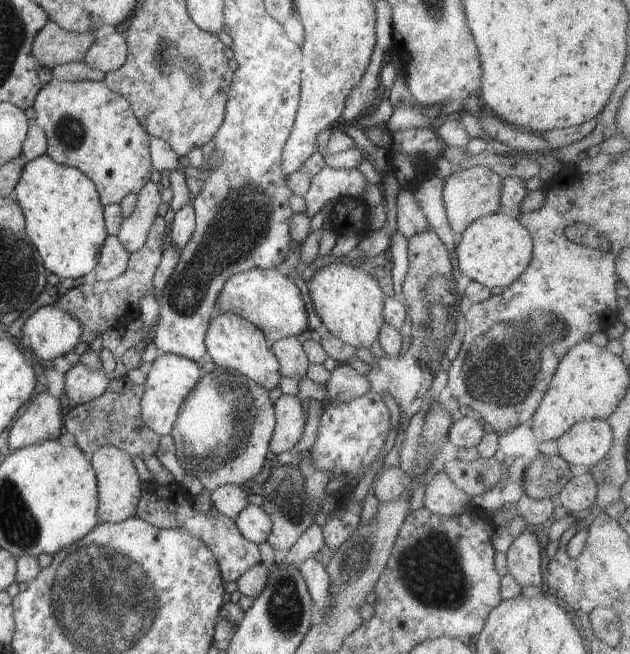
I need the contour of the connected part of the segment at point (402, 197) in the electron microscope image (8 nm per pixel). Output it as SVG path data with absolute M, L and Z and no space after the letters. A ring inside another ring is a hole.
M402 188L397 195L396 220L398 232L408 239L431 228L425 212L409 188Z

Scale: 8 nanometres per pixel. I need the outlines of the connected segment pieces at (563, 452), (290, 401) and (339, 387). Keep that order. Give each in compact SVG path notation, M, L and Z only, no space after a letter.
M604 419L578 421L557 440L557 444L559 455L566 462L588 468L609 456L613 430Z
M283 394L274 404L275 427L269 442L269 450L275 455L293 446L302 438L306 424L306 406L296 395Z
M347 364L337 365L325 385L328 388L328 394L322 401L324 409L330 403L333 405L343 403L371 391L367 376L358 373Z

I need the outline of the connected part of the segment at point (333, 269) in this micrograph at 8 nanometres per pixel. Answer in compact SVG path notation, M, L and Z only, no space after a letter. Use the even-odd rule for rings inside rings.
M334 262L320 269L310 282L310 298L317 315L330 334L355 349L370 348L376 340L382 325L384 294L378 285L377 273L368 273L362 267L348 266L348 263Z

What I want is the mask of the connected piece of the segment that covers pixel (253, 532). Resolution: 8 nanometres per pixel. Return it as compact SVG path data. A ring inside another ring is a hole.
M252 503L240 512L235 518L235 523L242 536L257 545L266 542L270 531L273 529L270 515L261 506Z

